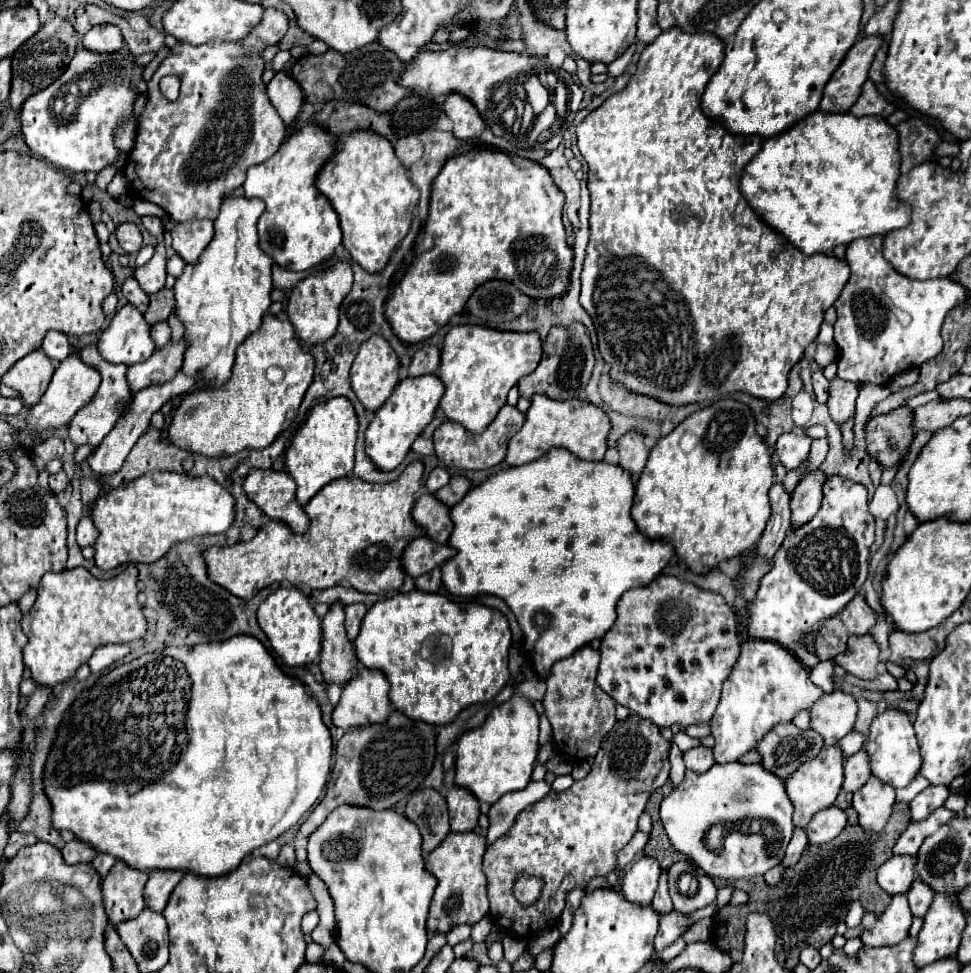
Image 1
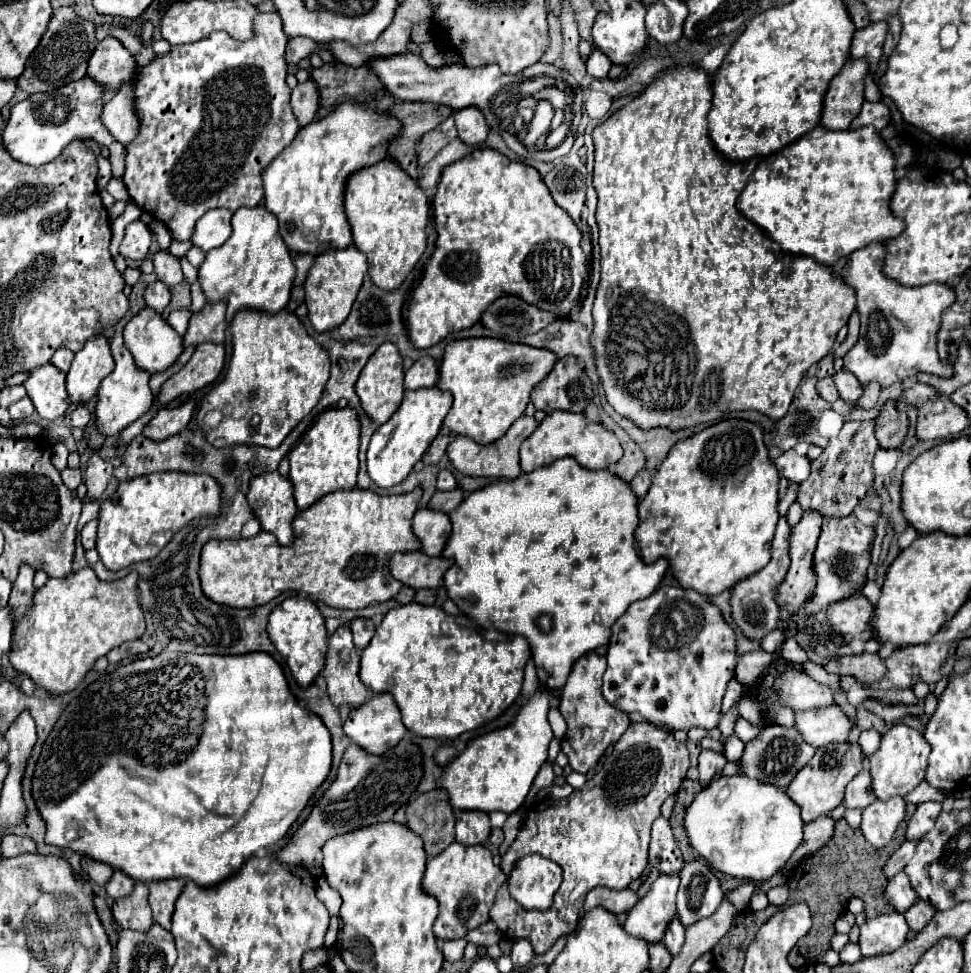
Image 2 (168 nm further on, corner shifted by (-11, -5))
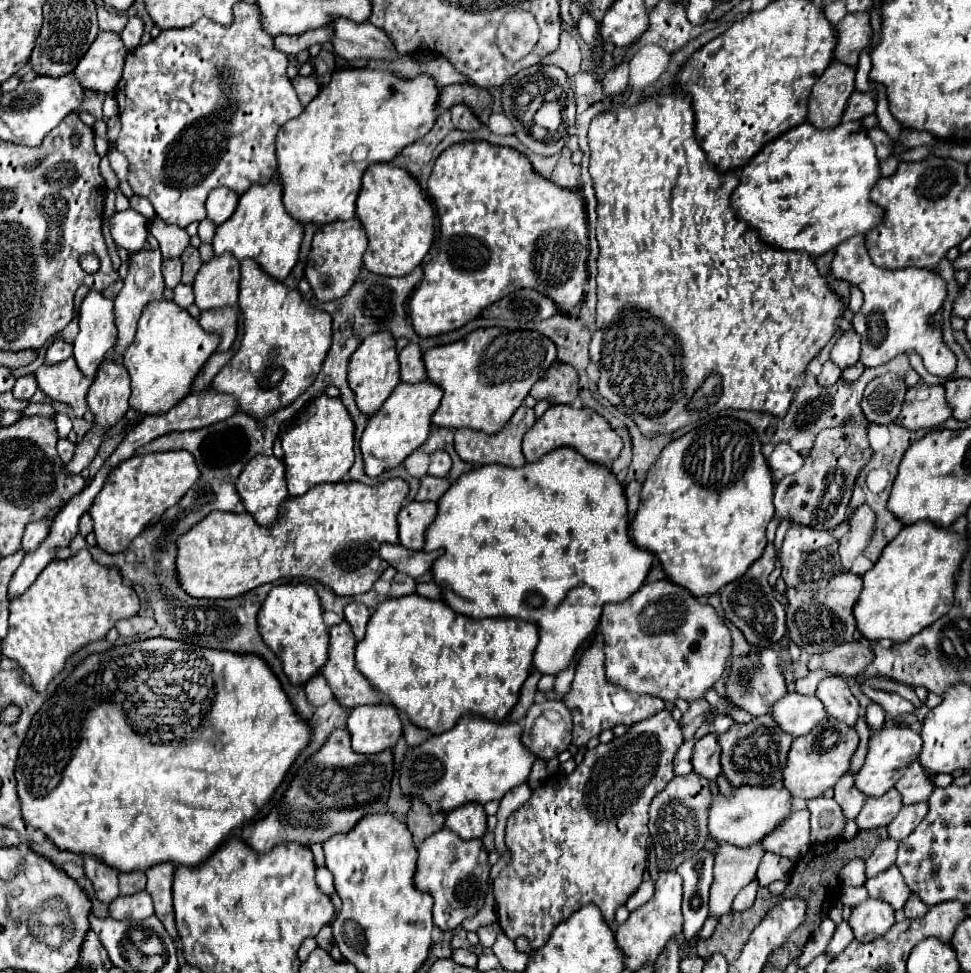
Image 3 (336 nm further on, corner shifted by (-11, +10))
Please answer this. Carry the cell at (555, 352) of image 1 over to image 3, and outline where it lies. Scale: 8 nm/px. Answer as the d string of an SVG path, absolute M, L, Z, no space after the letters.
M554 361L548 373L534 383L530 395L540 401L546 399L550 403L572 403L578 397L578 371L572 365L562 361Z

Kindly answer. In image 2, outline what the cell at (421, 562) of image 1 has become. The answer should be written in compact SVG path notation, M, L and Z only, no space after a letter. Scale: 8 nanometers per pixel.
M408 552L390 558L390 572L392 576L410 586L418 588L436 588L448 570L448 562L442 558L428 558L422 552Z

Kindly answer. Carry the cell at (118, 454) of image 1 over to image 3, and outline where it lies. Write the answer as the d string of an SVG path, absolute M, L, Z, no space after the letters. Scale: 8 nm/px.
M234 307L234 309L212 309L212 311L206 311L206 313L200 313L198 323L202 325L204 331L220 335L218 353L224 353L232 347L232 343L236 339L238 307Z

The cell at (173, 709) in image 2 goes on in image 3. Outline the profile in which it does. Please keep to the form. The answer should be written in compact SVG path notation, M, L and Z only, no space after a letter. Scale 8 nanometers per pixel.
M154 637L130 645L112 647L106 653L90 655L88 659L84 659L34 715L30 731L26 733L24 745L18 753L16 765L18 795L22 797L22 817L32 827L46 833L58 849L96 855L118 871L146 871L160 863L196 867L204 863L234 829L242 829L244 825L260 817L260 813L270 803L276 789L282 785L294 761L306 749L310 739L310 723L302 715L298 715L270 665L254 653L218 651L198 645L186 645L184 641L174 641L166 637Z

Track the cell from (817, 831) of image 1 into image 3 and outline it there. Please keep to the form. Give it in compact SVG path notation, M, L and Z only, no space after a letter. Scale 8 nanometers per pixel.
M794 811L794 815L780 825L778 833L772 833L762 841L765 851L772 851L782 857L792 857L798 861L798 857L806 855L810 847L810 811Z

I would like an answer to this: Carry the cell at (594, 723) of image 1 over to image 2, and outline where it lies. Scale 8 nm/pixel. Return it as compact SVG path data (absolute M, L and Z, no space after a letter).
M588 652L582 658L578 658L562 690L562 700L558 708L568 724L568 732L562 738L562 752L568 756L572 770L582 774L588 774L596 766L604 750L610 744L618 742L630 724L628 714L608 704L602 696L600 686L602 686L604 670L606 670L606 658L598 656L596 652Z

